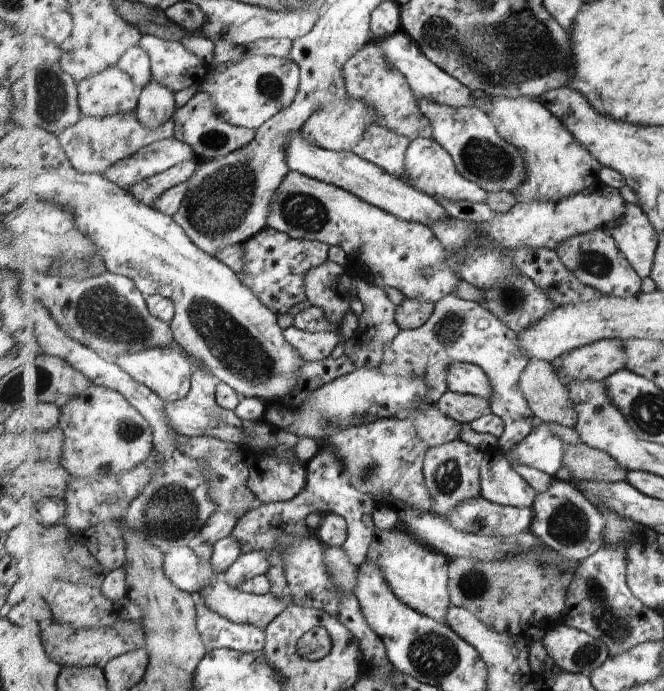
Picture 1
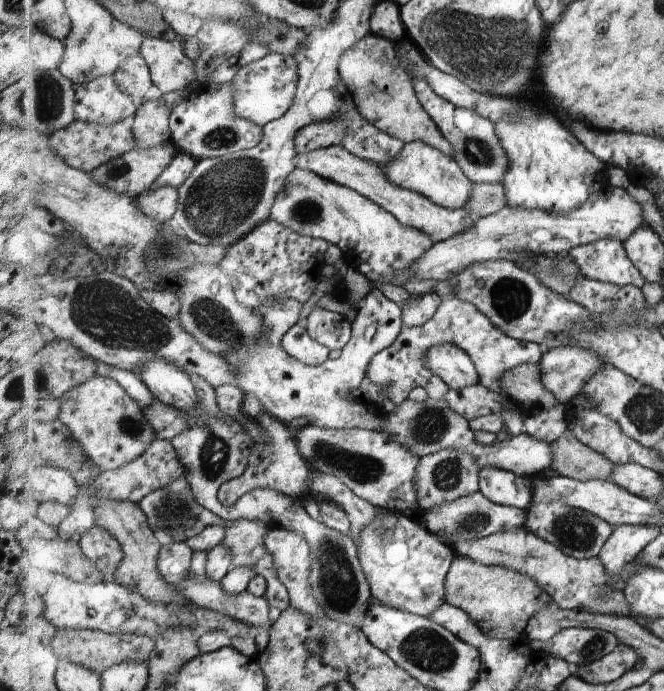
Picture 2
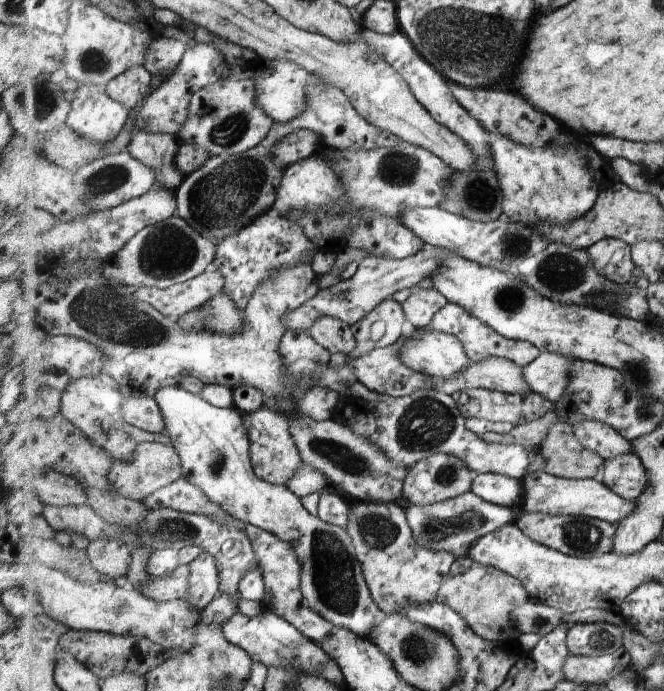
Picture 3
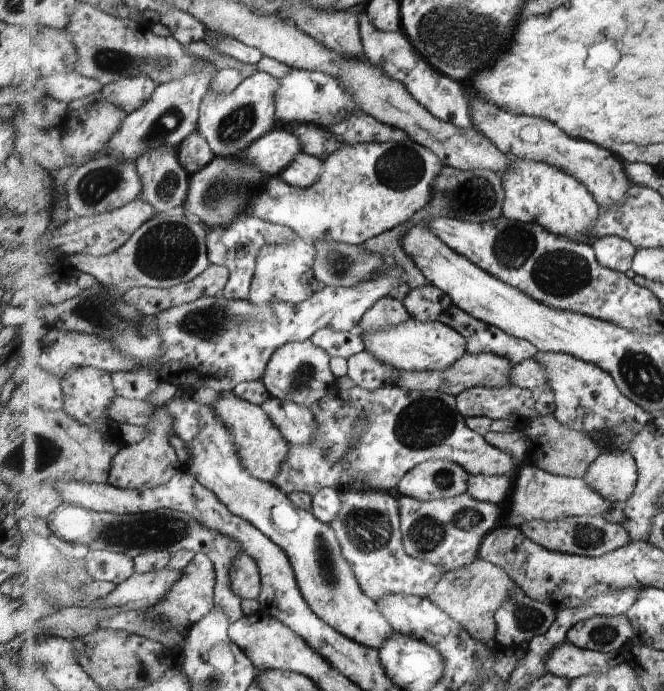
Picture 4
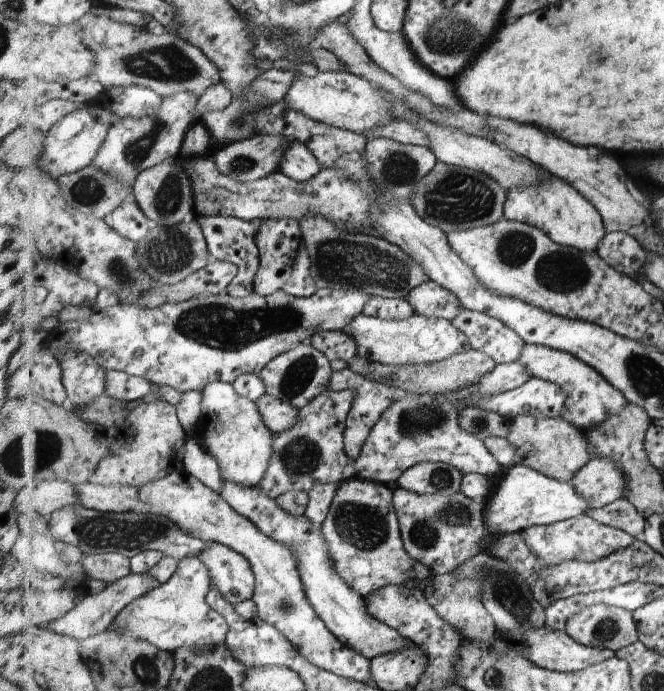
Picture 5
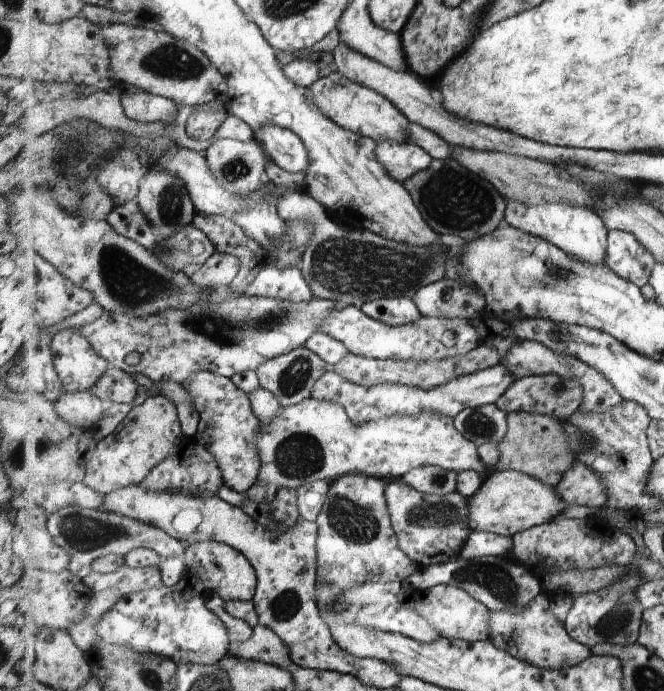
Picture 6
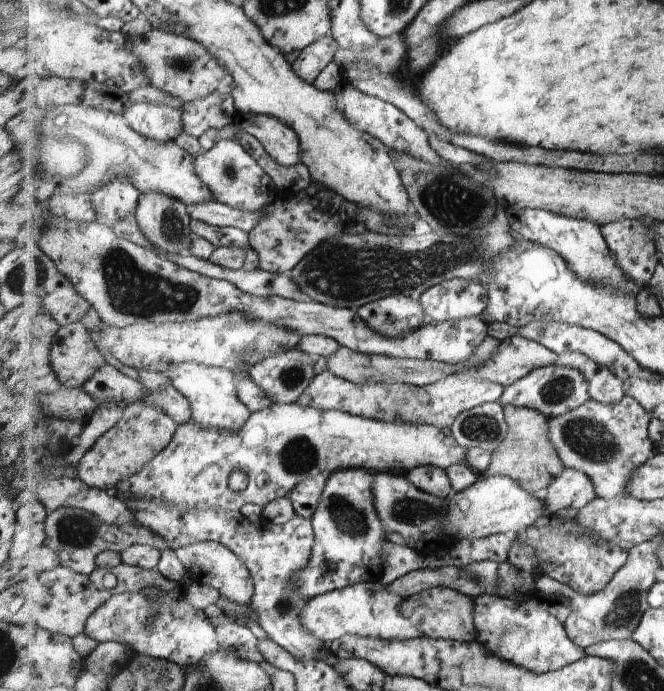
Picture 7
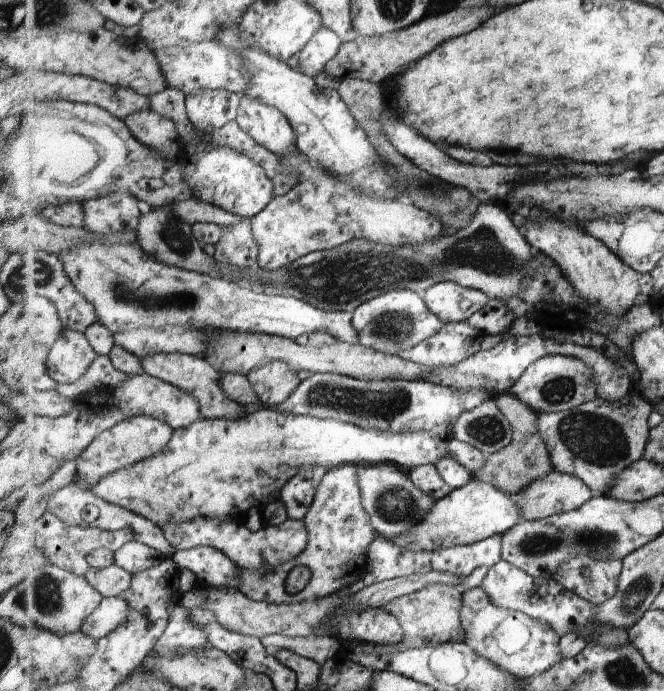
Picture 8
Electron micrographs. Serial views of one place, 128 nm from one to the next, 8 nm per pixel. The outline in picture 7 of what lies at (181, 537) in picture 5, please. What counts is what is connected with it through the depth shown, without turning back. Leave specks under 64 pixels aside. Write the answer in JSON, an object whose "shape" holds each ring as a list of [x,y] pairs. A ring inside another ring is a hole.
{"shape":[[[61,507],[55,512],[48,513],[44,523],[46,528],[45,544],[61,557],[61,565],[87,576],[98,567],[96,558],[105,551],[113,550],[122,553],[134,544],[151,545],[161,549],[162,552],[165,549],[177,547],[176,544],[169,543],[161,535],[153,533],[145,526],[140,527],[135,523],[111,526],[98,516],[73,507]]]}

